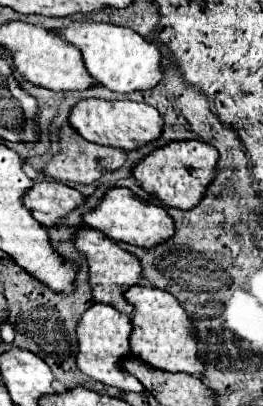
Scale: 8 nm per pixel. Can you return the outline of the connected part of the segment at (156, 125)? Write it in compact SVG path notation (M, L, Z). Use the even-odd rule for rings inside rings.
M95 98L81 100L71 110L69 122L89 142L113 146L121 150L135 150L145 144L151 144L163 132L163 118L153 106L139 104L139 102L127 102L127 100L125 102L107 102L107 100L95 100Z

